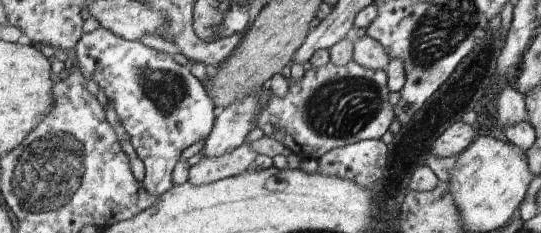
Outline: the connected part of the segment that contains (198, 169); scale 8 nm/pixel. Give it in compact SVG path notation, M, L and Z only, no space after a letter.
M243 143L225 156L202 157L201 160L190 168L188 181L195 186L205 186L215 181L231 176L237 176L247 171L257 158L251 143Z

